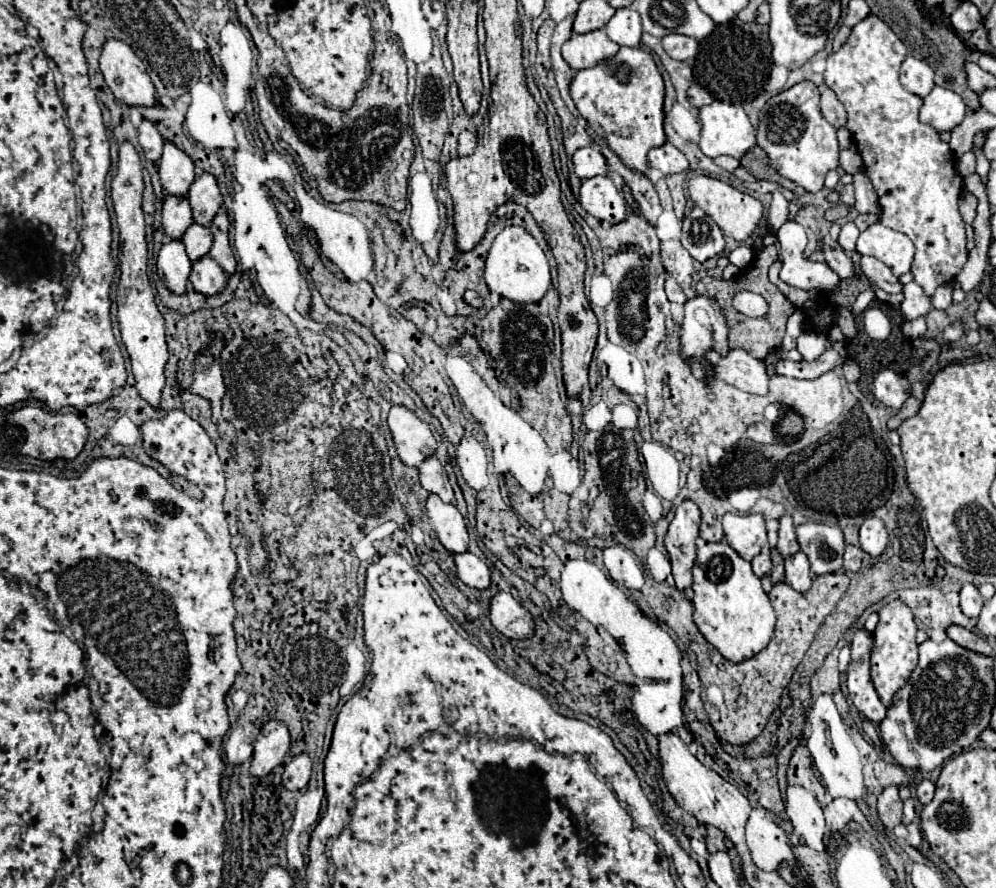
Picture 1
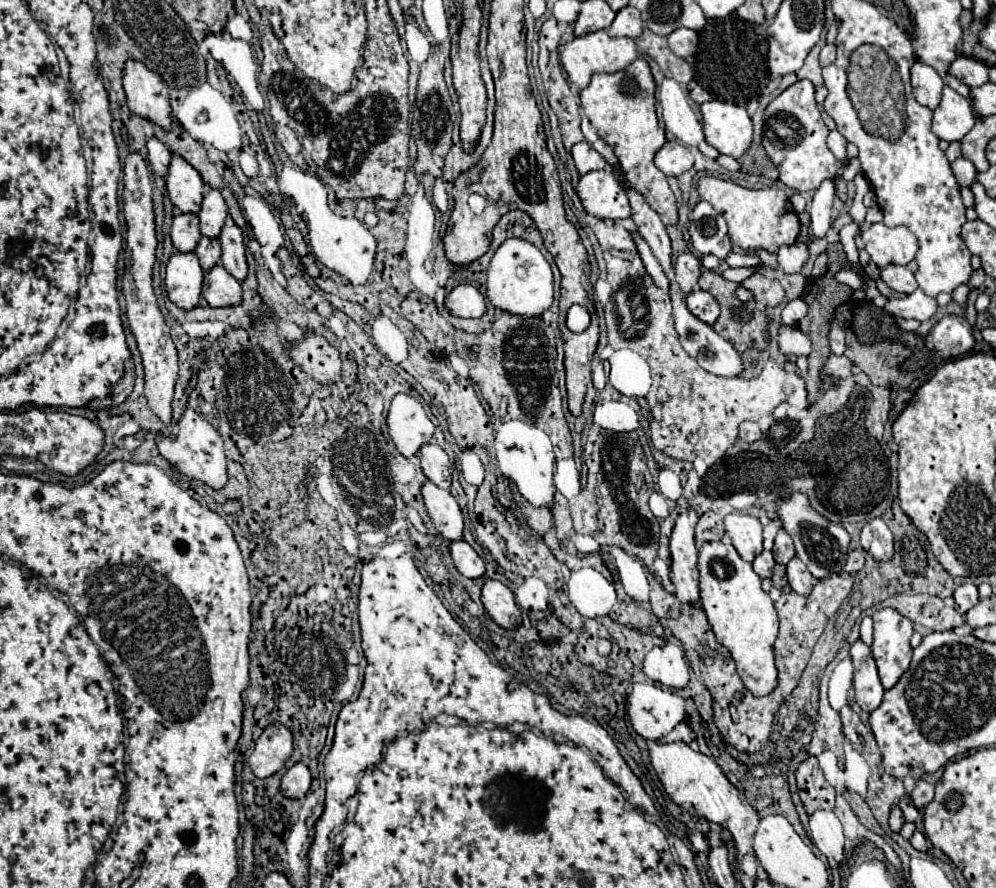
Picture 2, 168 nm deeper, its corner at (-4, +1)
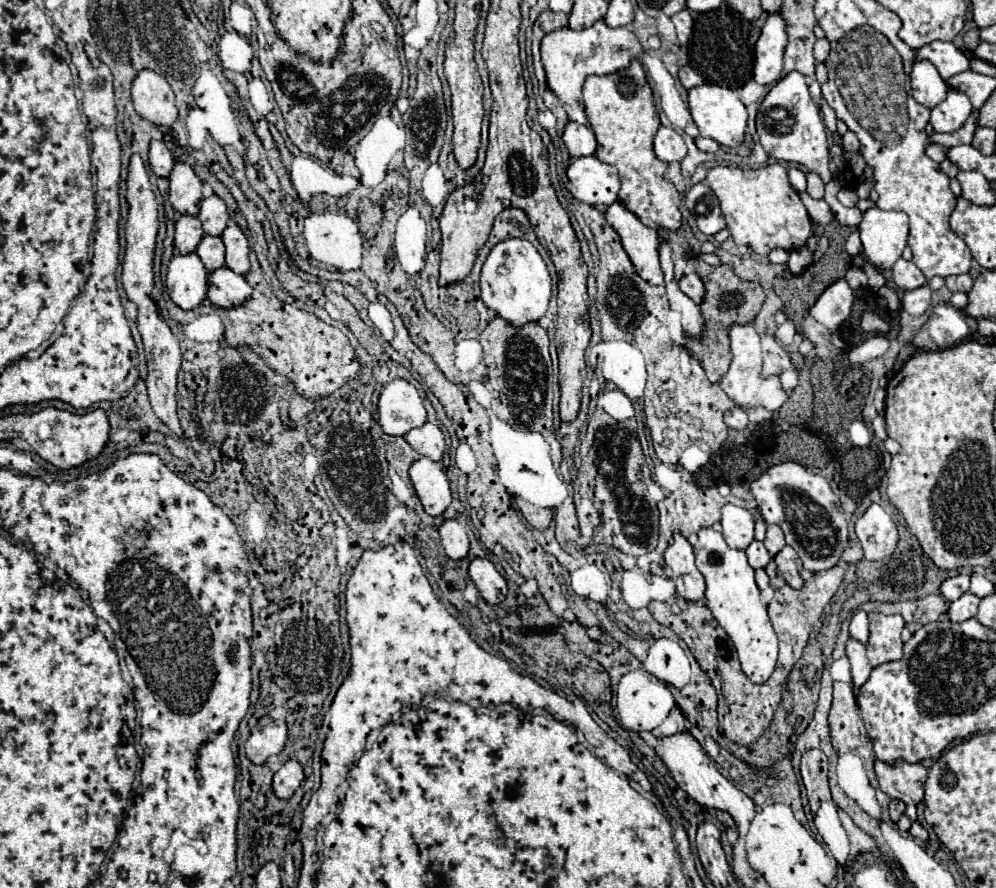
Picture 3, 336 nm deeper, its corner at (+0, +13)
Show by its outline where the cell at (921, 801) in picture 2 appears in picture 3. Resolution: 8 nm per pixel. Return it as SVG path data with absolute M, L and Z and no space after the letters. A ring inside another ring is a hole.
M876 760L874 770L880 782L880 790L890 798L898 798L904 804L918 804L924 798L924 782L928 770L922 764L898 760L890 766Z

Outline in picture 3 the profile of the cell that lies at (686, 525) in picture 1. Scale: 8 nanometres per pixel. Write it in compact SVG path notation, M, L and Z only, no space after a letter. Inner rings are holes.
M680 532L674 534L674 542L664 552L664 566L668 576L676 582L678 596L692 602L704 598L704 576L694 566L694 552L690 542Z

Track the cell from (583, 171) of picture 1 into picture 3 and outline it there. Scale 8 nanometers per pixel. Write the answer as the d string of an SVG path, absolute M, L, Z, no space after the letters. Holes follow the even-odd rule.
M568 122L564 128L564 134L562 134L562 140L566 144L566 150L574 158L592 156L596 152L596 136L588 126Z

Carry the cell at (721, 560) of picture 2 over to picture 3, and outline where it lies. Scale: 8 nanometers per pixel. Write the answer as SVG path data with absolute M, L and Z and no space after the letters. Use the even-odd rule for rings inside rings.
M702 528L698 532L694 554L696 568L706 578L706 606L734 642L744 674L754 684L764 684L776 668L778 640L772 630L766 606L760 602L760 590L754 582L754 570L750 568L746 554L742 550L728 548L722 532L714 528Z

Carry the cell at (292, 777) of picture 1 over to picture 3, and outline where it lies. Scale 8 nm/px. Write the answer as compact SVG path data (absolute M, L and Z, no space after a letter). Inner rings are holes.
M288 760L286 764L282 764L282 768L274 774L272 780L272 790L278 798L286 800L294 794L294 790L300 786L300 782L304 780L304 772L302 766L296 760Z

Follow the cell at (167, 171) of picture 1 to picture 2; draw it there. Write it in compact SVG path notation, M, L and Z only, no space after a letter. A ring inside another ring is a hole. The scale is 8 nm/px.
M172 156L166 174L166 190L172 204L180 212L198 212L204 194L204 180L194 166L190 166L182 156Z

